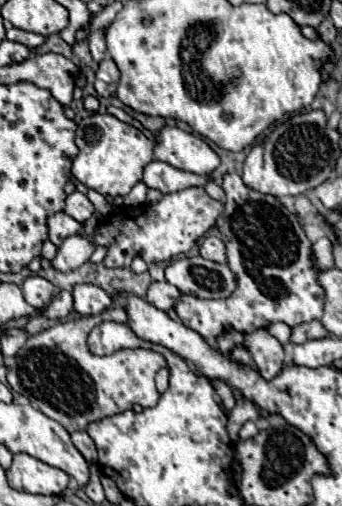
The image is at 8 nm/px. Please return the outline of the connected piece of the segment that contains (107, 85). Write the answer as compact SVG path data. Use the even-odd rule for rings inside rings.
M104 58L96 70L96 92L104 98L108 96L114 96L116 88L118 88L118 80L120 80L120 70L118 66L114 64L112 58Z

